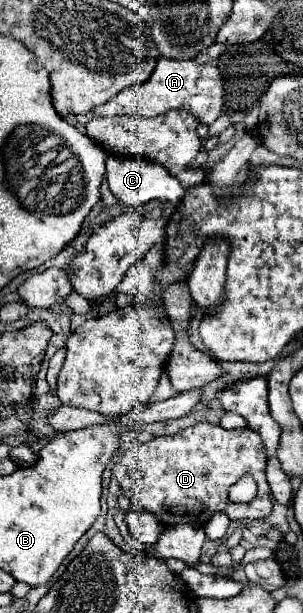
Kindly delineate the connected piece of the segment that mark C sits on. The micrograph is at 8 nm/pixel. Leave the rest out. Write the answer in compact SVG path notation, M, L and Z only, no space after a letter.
M108 157L106 161L106 179L110 185L110 191L114 193L114 197L128 205L128 207L144 207L148 201L152 199L166 199L174 205L178 205L184 197L184 187L178 183L178 179L174 179L166 167L162 167L160 163L150 163L148 159L118 159L118 157Z

